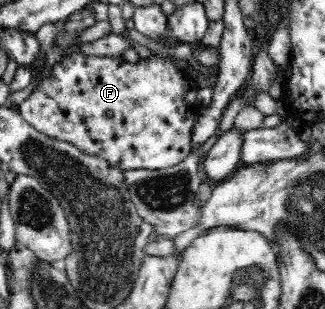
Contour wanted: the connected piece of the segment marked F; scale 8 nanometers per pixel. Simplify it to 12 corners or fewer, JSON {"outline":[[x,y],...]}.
{"outline":[[72,53],[18,107],[123,172],[178,165],[205,104],[174,55]]}

